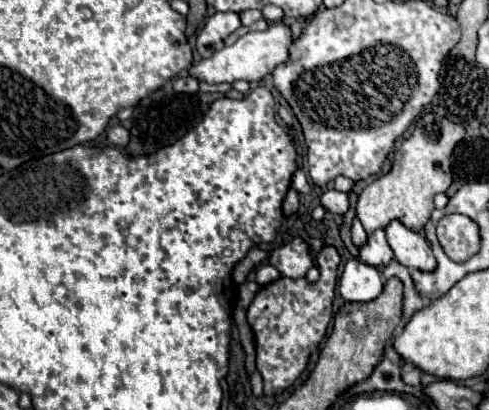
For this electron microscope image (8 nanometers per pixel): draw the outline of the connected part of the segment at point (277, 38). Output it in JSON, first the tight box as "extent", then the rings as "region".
{"extent":[189,22,293,82],"region":[[[271,22],[263,32],[247,32],[241,36],[233,46],[225,46],[211,58],[205,58],[191,66],[189,74],[197,80],[205,82],[233,82],[233,80],[247,80],[259,82],[267,74],[271,74],[279,64],[285,64],[289,58],[289,46],[293,44],[291,28],[285,22]]]}

